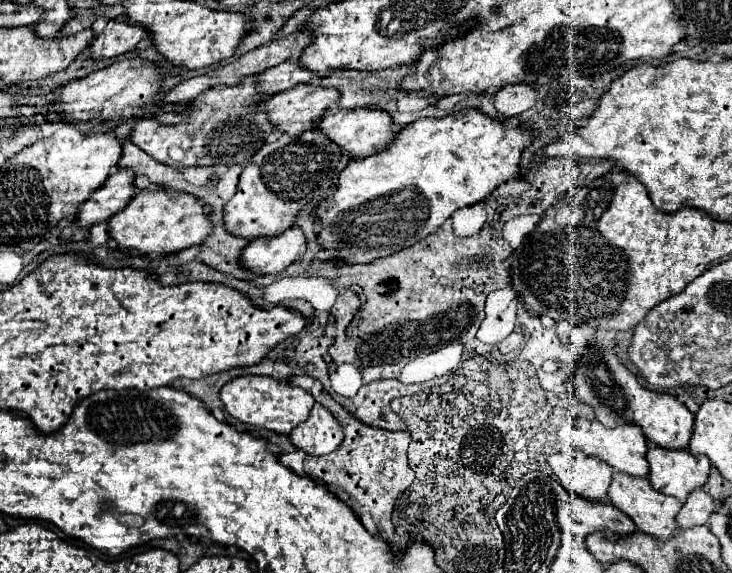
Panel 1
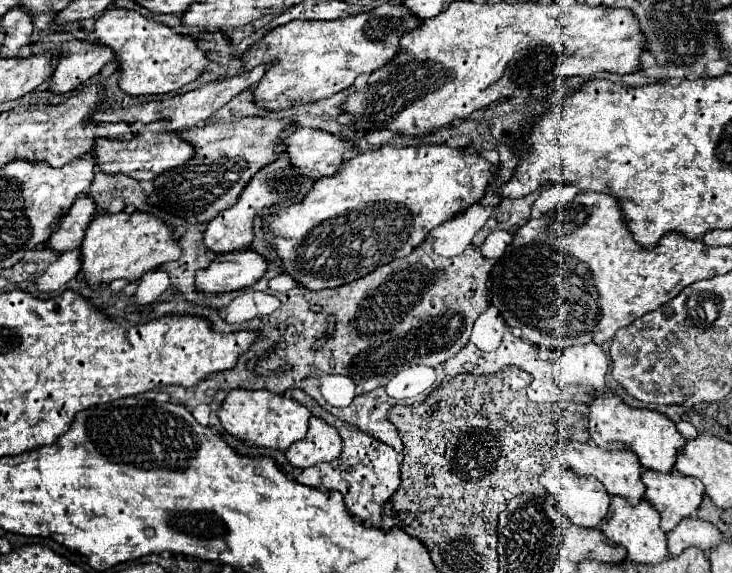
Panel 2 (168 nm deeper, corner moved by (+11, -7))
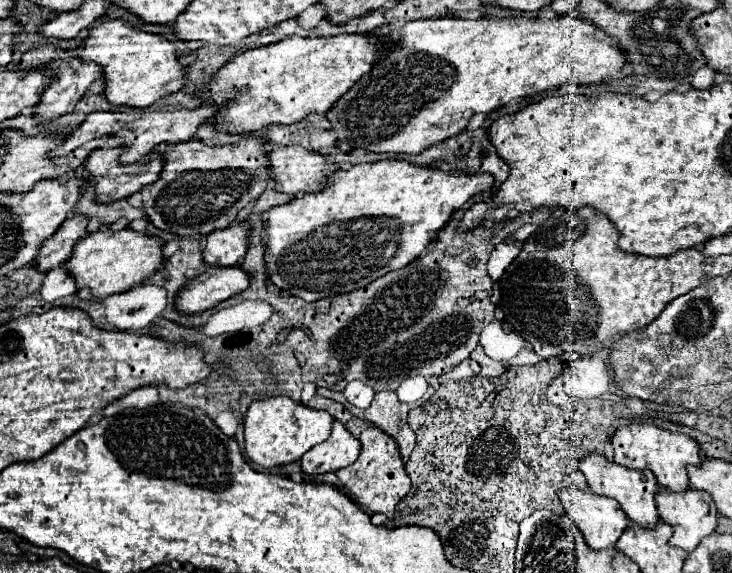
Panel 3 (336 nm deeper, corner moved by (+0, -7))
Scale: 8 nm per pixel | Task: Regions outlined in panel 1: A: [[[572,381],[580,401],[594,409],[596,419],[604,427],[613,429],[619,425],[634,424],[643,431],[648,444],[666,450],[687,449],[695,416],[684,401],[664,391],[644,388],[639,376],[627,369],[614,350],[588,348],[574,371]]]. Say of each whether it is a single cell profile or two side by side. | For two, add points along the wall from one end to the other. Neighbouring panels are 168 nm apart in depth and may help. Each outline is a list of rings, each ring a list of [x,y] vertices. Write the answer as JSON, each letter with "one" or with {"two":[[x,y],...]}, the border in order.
{"A":"one"}

